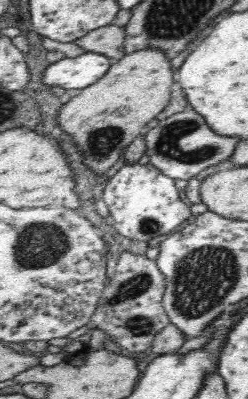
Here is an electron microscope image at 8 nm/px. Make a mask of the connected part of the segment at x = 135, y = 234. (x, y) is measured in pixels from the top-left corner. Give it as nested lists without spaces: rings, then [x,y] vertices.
[[[150,162],[145,165],[123,164],[117,173],[105,185],[102,199],[107,203],[110,215],[115,219],[115,232],[131,240],[153,240],[155,236],[173,232],[181,226],[191,211],[181,200],[175,179],[165,176]]]

